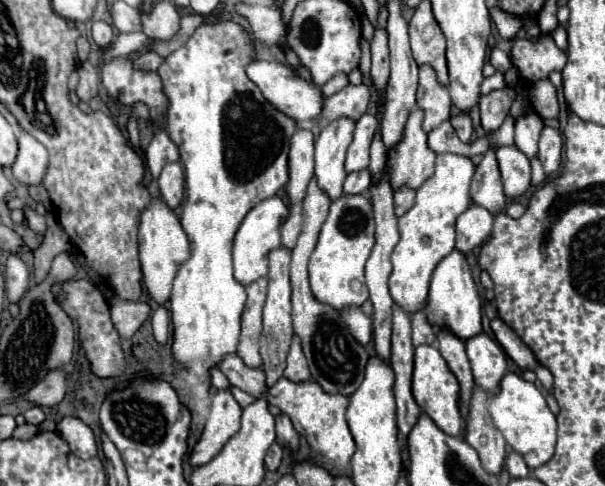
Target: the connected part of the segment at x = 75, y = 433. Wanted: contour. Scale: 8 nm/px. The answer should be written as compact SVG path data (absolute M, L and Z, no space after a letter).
M66 416L58 424L56 432L60 434L60 438L64 438L68 442L70 450L78 458L88 460L88 458L94 458L94 454L98 454L98 444L96 444L96 452L94 452L94 432L82 420L72 418L72 416Z

